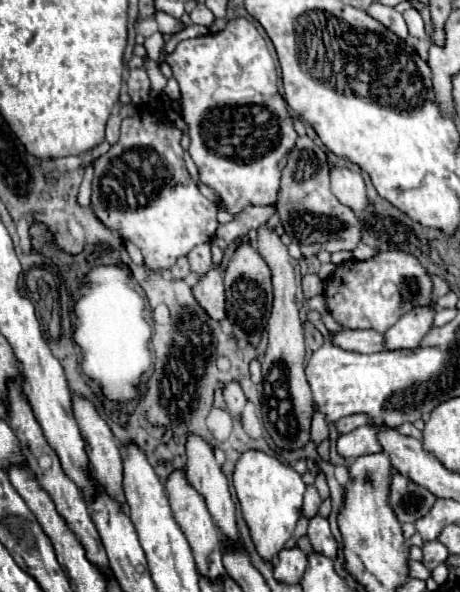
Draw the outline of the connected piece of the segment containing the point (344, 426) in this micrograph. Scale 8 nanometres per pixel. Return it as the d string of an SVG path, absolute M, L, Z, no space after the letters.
M348 415L348 417L342 417L342 419L336 423L336 429L338 429L338 433L350 433L350 431L354 431L356 427L366 425L366 423L370 423L370 421L372 421L372 419L366 417L366 415Z

